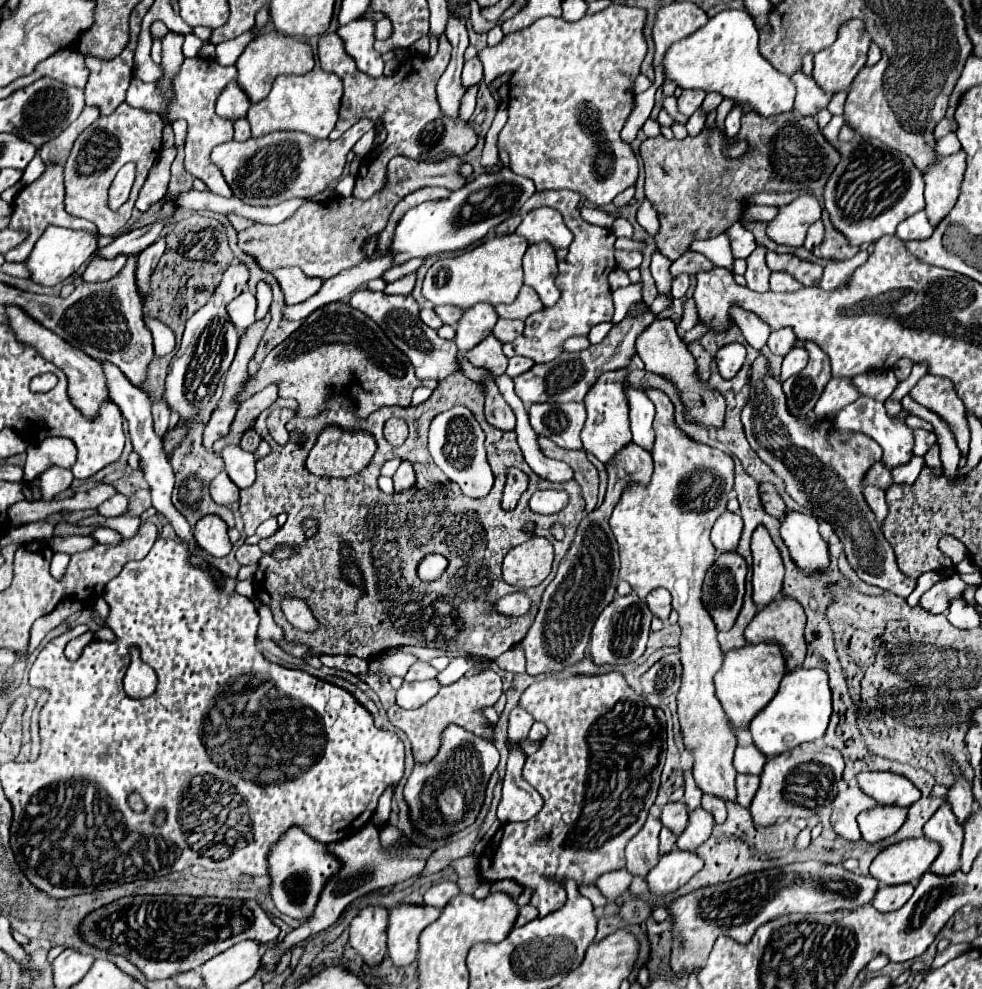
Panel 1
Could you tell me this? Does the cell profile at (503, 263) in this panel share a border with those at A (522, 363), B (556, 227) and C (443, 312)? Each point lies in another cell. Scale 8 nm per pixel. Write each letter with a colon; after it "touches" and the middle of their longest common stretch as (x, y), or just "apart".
A: apart
B: touches (522, 237)
C: touches (449, 305)

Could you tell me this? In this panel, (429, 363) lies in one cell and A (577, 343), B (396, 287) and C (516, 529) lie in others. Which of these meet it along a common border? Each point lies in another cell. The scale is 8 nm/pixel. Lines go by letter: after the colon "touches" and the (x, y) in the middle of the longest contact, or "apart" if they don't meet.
A: apart
B: touches (396, 294)
C: touches (448, 376)

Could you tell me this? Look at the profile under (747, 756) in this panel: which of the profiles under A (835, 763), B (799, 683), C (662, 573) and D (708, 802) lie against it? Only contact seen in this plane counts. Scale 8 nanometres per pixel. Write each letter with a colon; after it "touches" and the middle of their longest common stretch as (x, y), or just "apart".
A: touches (763, 766)
B: touches (760, 751)
C: touches (732, 760)
D: apart

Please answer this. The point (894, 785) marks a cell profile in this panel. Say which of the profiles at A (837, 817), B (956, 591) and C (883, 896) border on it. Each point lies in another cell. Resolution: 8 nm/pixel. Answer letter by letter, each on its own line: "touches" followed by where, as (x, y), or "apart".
A: touches (866, 793)
B: apart
C: apart

